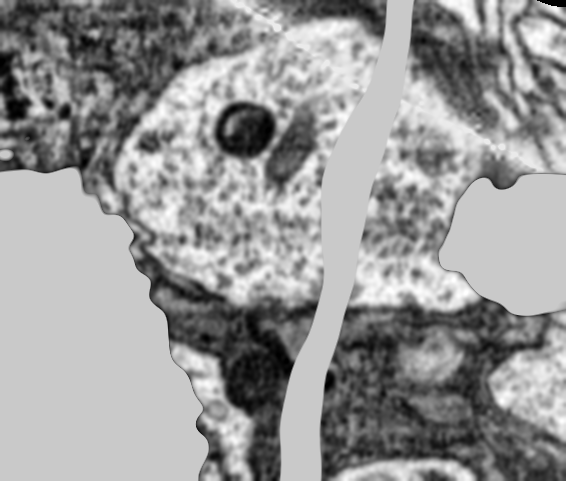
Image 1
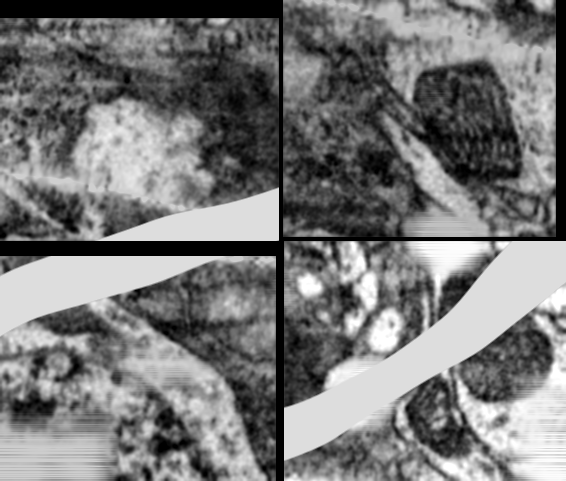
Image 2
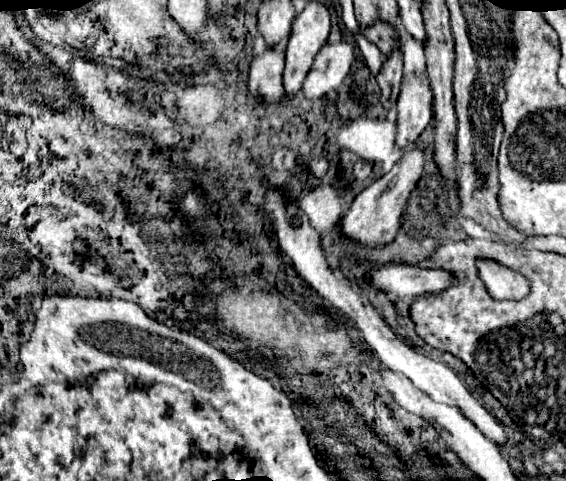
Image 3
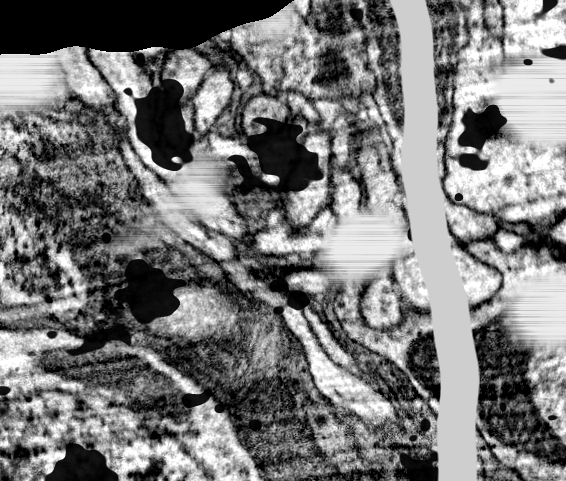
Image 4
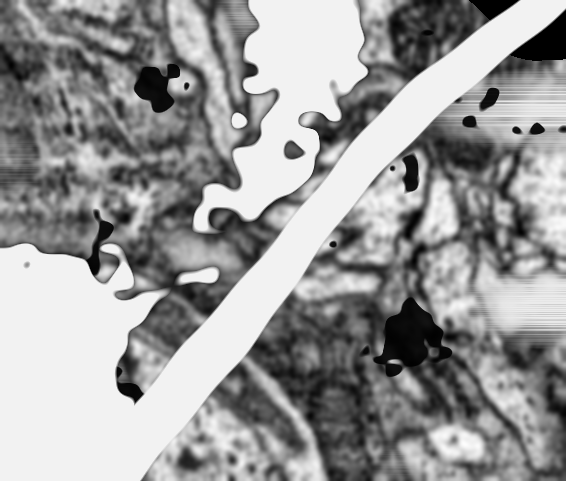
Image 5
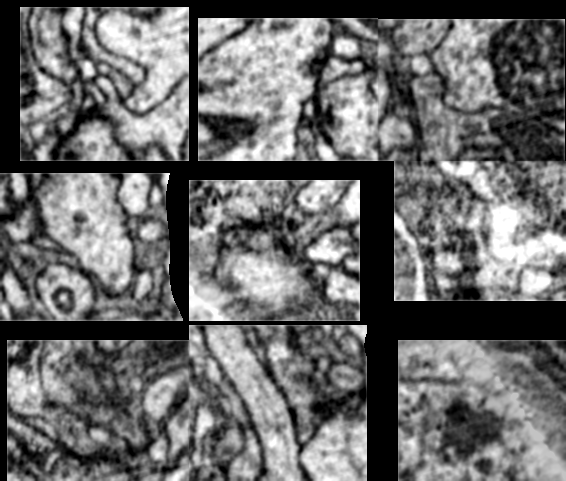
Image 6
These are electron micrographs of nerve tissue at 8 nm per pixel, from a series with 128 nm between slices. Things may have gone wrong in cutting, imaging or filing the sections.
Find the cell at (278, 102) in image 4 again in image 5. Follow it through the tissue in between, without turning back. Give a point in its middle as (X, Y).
(465, 154)

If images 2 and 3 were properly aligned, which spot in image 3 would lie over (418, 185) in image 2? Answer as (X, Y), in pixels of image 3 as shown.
(474, 438)

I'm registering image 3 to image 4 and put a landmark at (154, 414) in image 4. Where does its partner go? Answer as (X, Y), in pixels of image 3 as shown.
(211, 397)

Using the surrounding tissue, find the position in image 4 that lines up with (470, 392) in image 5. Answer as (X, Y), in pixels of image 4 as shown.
(402, 385)

